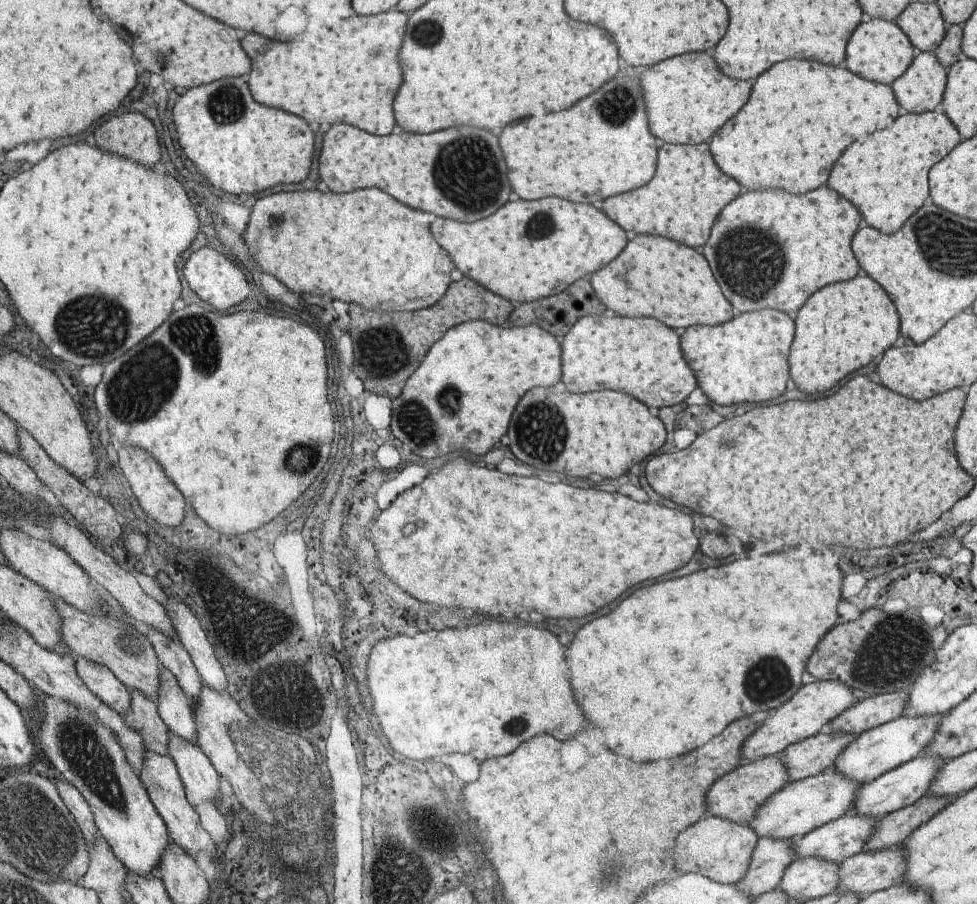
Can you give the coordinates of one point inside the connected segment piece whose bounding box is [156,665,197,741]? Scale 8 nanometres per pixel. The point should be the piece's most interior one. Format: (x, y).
(176, 709)

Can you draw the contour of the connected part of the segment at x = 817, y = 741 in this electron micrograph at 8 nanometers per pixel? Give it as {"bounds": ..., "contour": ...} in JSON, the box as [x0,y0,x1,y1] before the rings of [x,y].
{"bounds":[778,730,857,782],"contour":[[[825,730],[786,747],[778,756],[786,767],[788,782],[830,769],[838,754],[857,736]]]}

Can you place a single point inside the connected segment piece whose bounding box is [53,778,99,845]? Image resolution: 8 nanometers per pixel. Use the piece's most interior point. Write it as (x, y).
(74, 801)

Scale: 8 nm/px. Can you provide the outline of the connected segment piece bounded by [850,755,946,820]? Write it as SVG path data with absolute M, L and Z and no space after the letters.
M920 755L890 772L884 773L872 782L861 784L861 787L855 792L850 812L859 817L872 817L877 820L884 815L914 804L926 794L929 784L944 763L946 761L941 759Z

